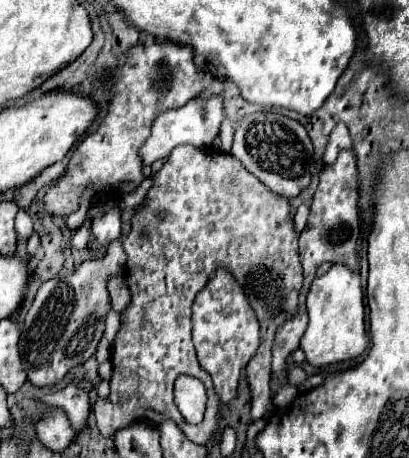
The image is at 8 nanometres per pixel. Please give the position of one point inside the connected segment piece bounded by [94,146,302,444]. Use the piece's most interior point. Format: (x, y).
(218, 215)

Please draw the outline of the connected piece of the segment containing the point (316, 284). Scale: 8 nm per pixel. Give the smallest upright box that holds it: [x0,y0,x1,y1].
[300,264,368,368]

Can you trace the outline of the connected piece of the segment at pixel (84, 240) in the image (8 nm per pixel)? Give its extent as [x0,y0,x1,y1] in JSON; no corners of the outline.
[72,220,90,248]

